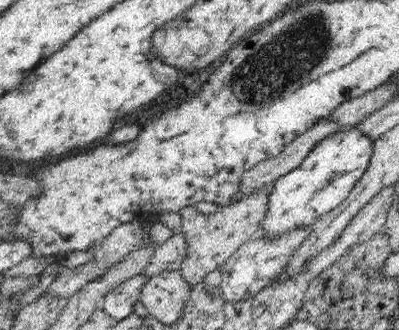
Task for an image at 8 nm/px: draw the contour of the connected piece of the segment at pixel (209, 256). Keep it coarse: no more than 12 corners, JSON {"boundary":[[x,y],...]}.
{"boundary":[[273,183],[215,213],[179,211],[191,288],[258,236]]}

